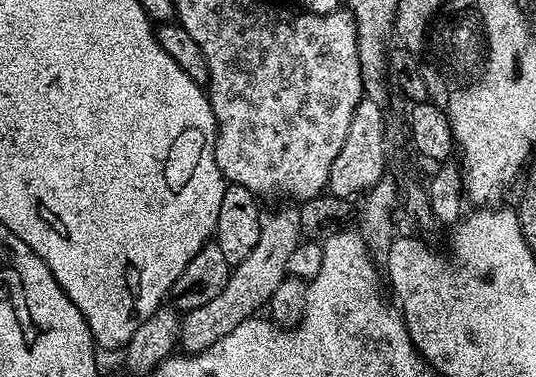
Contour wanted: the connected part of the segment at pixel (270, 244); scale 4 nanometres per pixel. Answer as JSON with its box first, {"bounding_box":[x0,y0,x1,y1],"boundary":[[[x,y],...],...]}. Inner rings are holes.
{"bounding_box":[178,206,301,354],"boundary":[[[279,206],[276,212],[264,211],[261,215],[261,236],[257,238],[257,246],[253,246],[249,258],[245,262],[234,265],[229,282],[225,282],[225,290],[217,294],[205,306],[197,306],[197,310],[186,313],[179,326],[178,347],[184,348],[187,354],[204,352],[213,342],[225,338],[241,322],[252,319],[259,307],[268,303],[284,277],[288,275],[287,263],[293,252],[300,248],[301,229],[299,213],[294,207]],[[292,208],[292,209],[291,209]]]}

